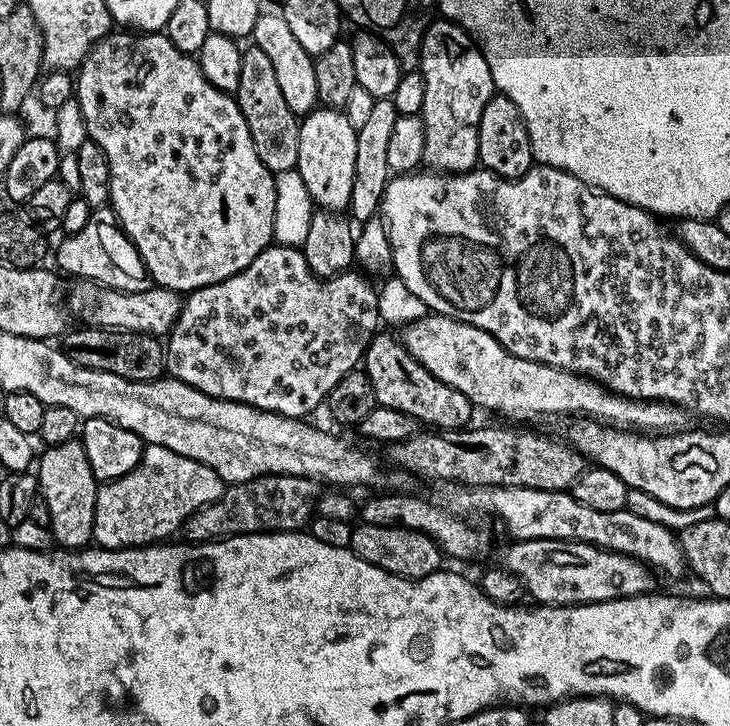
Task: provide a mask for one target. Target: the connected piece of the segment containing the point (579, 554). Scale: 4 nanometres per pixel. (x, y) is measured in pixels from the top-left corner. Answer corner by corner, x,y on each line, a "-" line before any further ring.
518,540
509,545
504,552
503,567
520,579
523,591
527,595
529,592
536,604
597,604
657,591
657,573
638,558
621,552
611,552
577,540

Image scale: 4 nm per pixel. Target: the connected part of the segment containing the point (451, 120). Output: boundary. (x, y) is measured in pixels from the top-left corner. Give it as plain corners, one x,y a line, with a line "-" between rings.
436,18
424,31
418,70
426,82
426,94
419,115
426,130
424,164
429,169
449,174
473,171
480,158
478,122
482,122
482,110
486,110
486,102
490,102
494,95
486,58
480,53
475,40
453,20

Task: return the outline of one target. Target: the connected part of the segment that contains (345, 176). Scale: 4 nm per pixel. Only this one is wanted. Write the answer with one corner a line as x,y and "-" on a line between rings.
318,106
300,120
298,162
295,169
302,174
302,182
306,182
306,190
310,190
310,198
317,209
344,212
351,205
354,154
358,154
356,131
344,117
343,111

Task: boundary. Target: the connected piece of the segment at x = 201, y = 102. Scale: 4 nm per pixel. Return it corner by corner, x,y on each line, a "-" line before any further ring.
113,30
88,51
88,59
75,73
74,99
80,104
88,139
102,146
106,162
110,162
110,206
116,211
124,232
134,242
155,287
187,294
211,284
220,284
250,266
256,255
273,243
276,177
264,165
262,158
258,158
258,150
254,150
254,138
250,138
250,126
246,126
246,118
242,118
242,110
236,105
235,95
210,86
195,55
178,50
178,46
174,46
174,42
170,42
160,32
137,34
132,30

